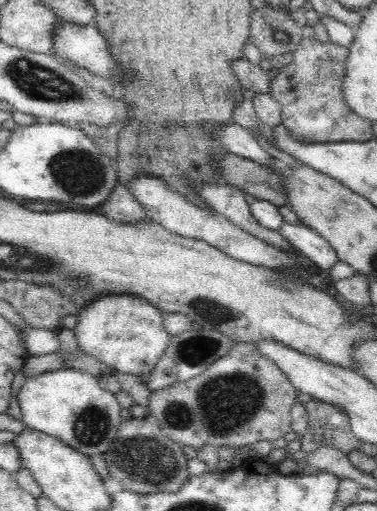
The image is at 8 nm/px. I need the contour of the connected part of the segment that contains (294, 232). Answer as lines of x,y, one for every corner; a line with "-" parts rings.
283,221
279,233
296,250
308,256
310,260
324,270
329,270
338,261
336,251
315,230
304,224
291,224

